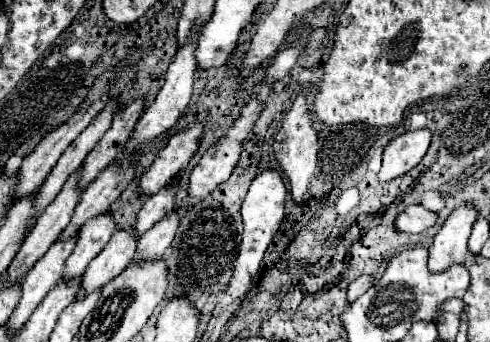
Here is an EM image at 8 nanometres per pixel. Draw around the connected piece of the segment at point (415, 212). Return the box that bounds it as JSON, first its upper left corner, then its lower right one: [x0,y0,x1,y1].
[396,204,438,234]

